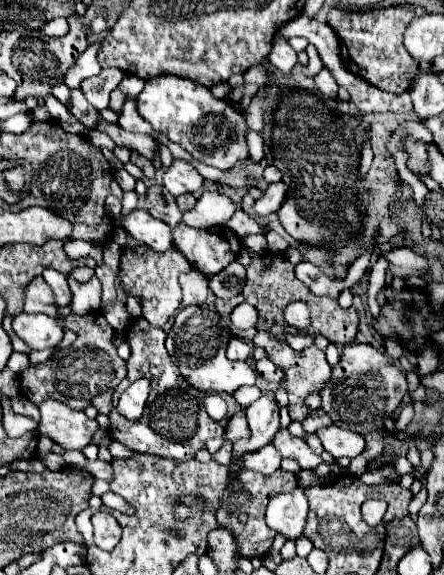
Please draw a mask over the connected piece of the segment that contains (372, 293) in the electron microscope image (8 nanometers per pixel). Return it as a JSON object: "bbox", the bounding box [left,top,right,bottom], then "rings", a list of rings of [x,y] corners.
{"bbox":[366,256,389,318],"rings":[[[381,256],[370,270],[366,297],[369,311],[374,318],[378,318],[380,315],[381,308],[377,302],[376,297],[380,292],[381,288],[383,288],[386,284],[385,272],[388,266],[389,262]]]}

